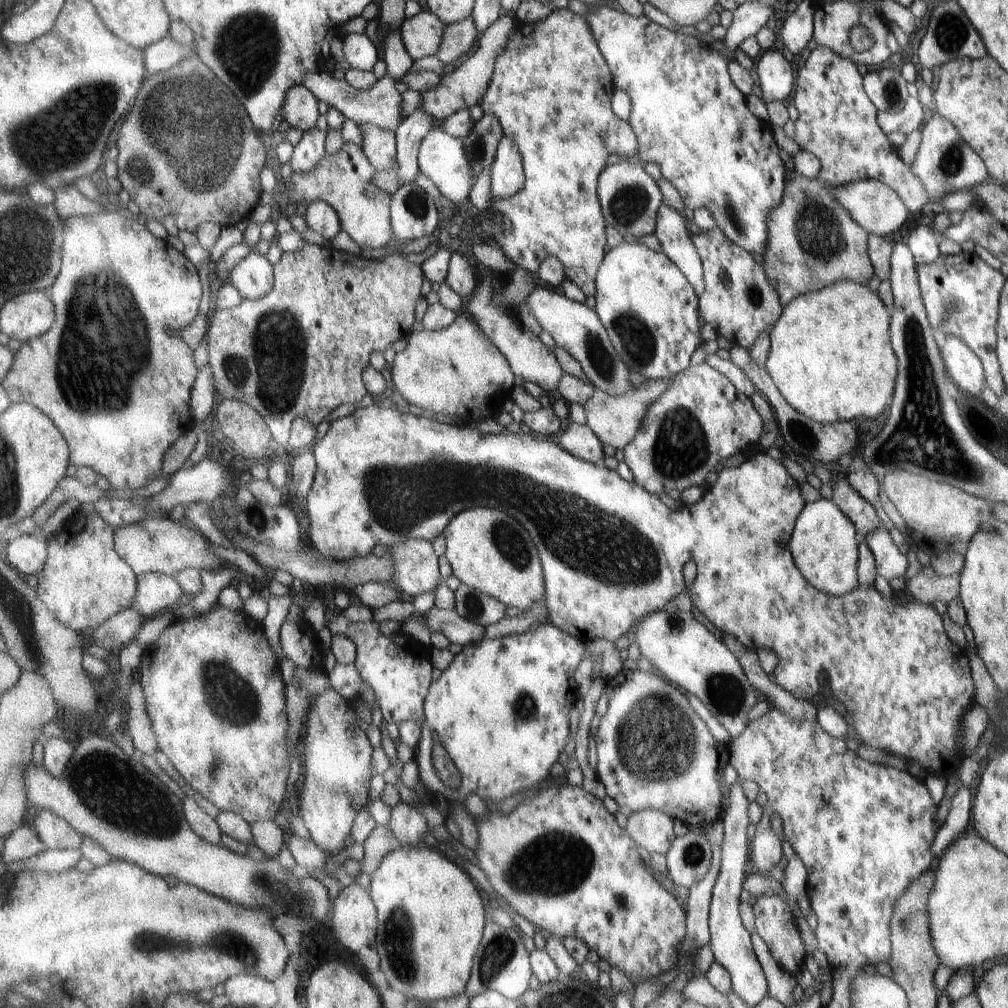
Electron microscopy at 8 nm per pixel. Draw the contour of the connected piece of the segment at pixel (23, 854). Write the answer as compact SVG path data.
M21 827L14 830L5 840L3 860L8 863L20 864L31 857L43 854L45 844L31 828Z

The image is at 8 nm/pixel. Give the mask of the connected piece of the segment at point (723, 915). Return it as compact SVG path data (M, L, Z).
M736 779L728 787L727 804L724 806L724 813L721 817L721 857L719 874L713 884L710 905L708 906L708 942L713 958L728 972L732 990L735 994L748 1004L755 1006L762 998L768 994L766 980L761 972L760 964L754 955L750 936L743 928L739 913L739 892L746 873L745 864L747 860L747 835L745 828L750 823L747 818L748 800L743 792L741 780Z

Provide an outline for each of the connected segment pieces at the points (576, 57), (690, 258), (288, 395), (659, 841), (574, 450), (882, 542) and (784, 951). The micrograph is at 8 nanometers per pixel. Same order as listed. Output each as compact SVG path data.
M567 8L555 9L543 21L522 23L518 20L517 26L496 61L494 78L479 104L485 114L500 118L505 134L518 144L526 170L523 190L493 204L491 211L507 217L513 227L510 233L497 233L493 238L509 260L534 275L537 275L542 260L547 256L559 257L566 268L566 276L587 296L595 297L598 272L609 249L606 237L608 224L599 200L598 180L611 154L617 154L624 160L639 154L638 136L629 121L621 120L615 114L612 100L617 86L583 15Z
M663 203L658 212L655 235L662 244L662 250L683 271L694 293L700 296L705 288L702 266L689 231L684 215Z
M305 243L305 246L297 252L284 252L281 260L274 265L275 284L273 290L260 299L245 299L239 306L232 309L212 310L212 316L209 318L209 328L207 333L208 349L210 352L210 367L214 374L216 391L223 399L241 401L250 407L253 407L263 417L267 426L271 429L274 436L274 444L277 450L289 450L290 436L294 420L298 416L307 415L315 424L319 426L327 416L339 408L341 404L351 404L357 408L365 398L368 390L363 384L363 371L370 366L370 356L372 352L387 350L393 342L407 338L413 331L411 326L416 321L416 308L421 294L421 286L425 282L426 274L420 264L409 262L404 253L392 253L385 258L371 260L364 258L361 254L354 255L330 247L323 248L317 244Z
M648 808L632 813L626 829L638 846L650 854L665 855L674 846L675 819L664 812Z
M569 421L558 442L573 456L594 465L605 467L603 443L588 424L580 425Z
M883 526L875 532L868 533L863 540L873 555L877 575L882 576L887 582L891 578L903 577L907 570L907 561L905 556L897 551Z
M759 895L752 906L756 933L765 943L771 958L787 974L791 976L799 974L804 964L805 949L801 937L799 937L794 916L789 911L787 904L776 895Z

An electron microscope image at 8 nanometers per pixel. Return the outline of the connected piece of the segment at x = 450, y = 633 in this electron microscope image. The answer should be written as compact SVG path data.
M433 606L423 614L422 622L431 634L443 633L453 644L480 644L486 638L486 628L479 623L463 618L456 610L448 611Z

